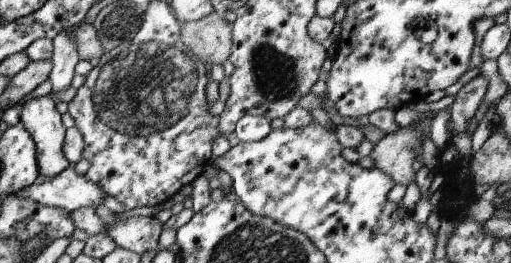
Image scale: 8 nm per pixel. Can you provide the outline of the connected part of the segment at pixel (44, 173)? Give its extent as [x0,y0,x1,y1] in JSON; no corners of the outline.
[19,95,69,180]

